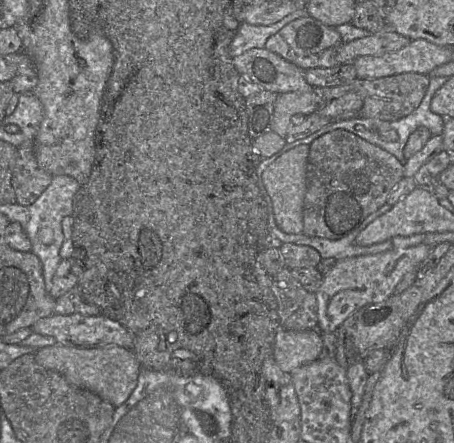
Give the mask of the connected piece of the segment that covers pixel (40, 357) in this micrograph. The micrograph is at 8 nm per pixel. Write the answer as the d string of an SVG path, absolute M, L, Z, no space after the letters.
M56 343L35 351L35 360L44 368L60 373L73 386L87 389L115 408L123 404L137 386L141 365L129 348L75 348Z

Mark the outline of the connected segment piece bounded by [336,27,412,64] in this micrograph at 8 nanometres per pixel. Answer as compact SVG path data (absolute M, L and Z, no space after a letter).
M386 27L384 31L343 43L338 49L336 60L338 64L346 64L353 63L361 56L382 56L404 48L411 41Z

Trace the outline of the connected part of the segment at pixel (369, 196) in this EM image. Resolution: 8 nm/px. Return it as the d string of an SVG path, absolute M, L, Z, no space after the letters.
M336 129L310 144L303 231L306 236L341 239L381 208L404 177L404 164L394 155L347 130Z

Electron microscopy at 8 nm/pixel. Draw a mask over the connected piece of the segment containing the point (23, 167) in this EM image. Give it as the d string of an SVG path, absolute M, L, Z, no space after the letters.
M34 139L26 140L17 147L11 179L16 203L24 206L34 203L50 184L52 177L38 166L34 153Z

